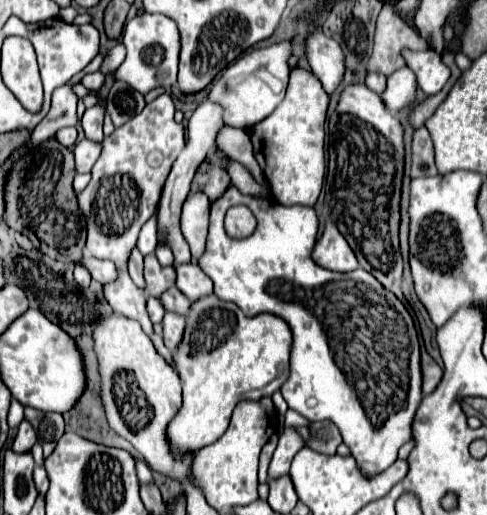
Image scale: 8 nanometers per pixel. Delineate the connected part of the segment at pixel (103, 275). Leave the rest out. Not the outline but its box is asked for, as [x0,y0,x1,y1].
[77,255,117,283]

